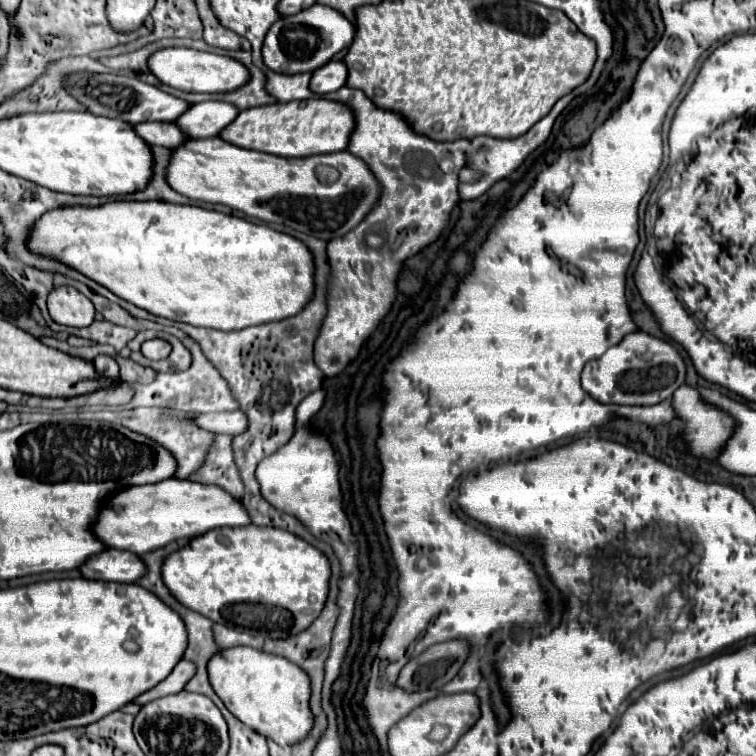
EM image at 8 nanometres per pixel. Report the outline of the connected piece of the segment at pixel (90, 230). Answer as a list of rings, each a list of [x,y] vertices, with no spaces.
[[[106,202],[102,206],[96,208],[84,208],[84,206],[70,206],[70,208],[54,208],[48,214],[42,214],[34,226],[32,226],[32,234],[26,240],[26,246],[30,252],[38,254],[38,256],[46,256],[52,260],[58,260],[74,270],[78,270],[80,274],[84,274],[86,278],[98,282],[100,286],[108,288],[112,294],[116,294],[118,298],[154,314],[154,316],[162,316],[174,322],[188,322],[192,326],[208,326],[214,330],[242,330],[248,326],[256,326],[256,324],[264,324],[264,322],[276,322],[276,320],[284,320],[290,316],[296,316],[306,302],[310,300],[312,292],[314,292],[314,262],[312,262],[312,254],[308,252],[308,248],[282,232],[276,232],[264,224],[252,224],[246,222],[244,218],[236,218],[230,214],[222,214],[222,212],[214,212],[214,210],[204,210],[200,206],[182,206],[182,204],[172,204],[172,202]]]

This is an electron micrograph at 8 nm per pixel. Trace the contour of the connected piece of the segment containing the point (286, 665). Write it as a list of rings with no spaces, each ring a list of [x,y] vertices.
[[[234,646],[218,650],[208,664],[210,686],[220,696],[226,708],[276,744],[296,744],[312,728],[312,714],[308,706],[310,678],[302,668],[290,664],[290,660],[268,654],[250,646]]]

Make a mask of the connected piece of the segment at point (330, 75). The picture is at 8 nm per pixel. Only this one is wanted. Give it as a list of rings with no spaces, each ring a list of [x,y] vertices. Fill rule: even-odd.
[[[328,62],[322,68],[318,68],[318,72],[312,74],[310,80],[310,90],[314,94],[328,94],[328,92],[336,92],[338,88],[342,88],[346,84],[346,66],[344,62]]]

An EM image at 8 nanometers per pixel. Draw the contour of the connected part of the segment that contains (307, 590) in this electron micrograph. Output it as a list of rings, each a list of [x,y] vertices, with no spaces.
[[[214,528],[206,536],[196,536],[188,546],[168,554],[162,562],[162,582],[170,594],[186,608],[218,622],[218,608],[226,608],[226,626],[264,638],[286,638],[306,630],[322,612],[328,596],[328,558],[302,538],[280,528]]]

